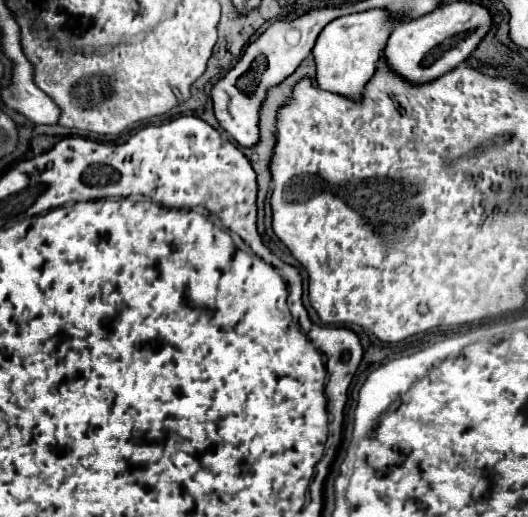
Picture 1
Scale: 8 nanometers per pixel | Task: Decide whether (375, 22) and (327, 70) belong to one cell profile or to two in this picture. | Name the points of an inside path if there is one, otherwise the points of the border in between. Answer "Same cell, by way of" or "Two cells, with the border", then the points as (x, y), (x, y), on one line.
Same cell, by way of (368, 35)

